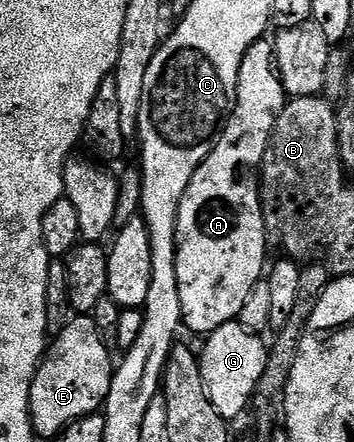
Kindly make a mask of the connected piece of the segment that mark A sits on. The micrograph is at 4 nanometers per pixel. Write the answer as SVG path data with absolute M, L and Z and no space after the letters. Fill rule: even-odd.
M262 37L247 49L243 65L239 69L237 101L218 134L211 153L201 163L201 168L191 177L187 193L179 205L177 218L177 264L179 277L179 305L184 330L194 331L207 337L215 329L234 322L243 305L246 305L251 289L262 282L267 271L265 263L265 214L261 208L261 185L258 168L261 166L275 121L287 102L285 87L275 66L275 47L268 38Z

